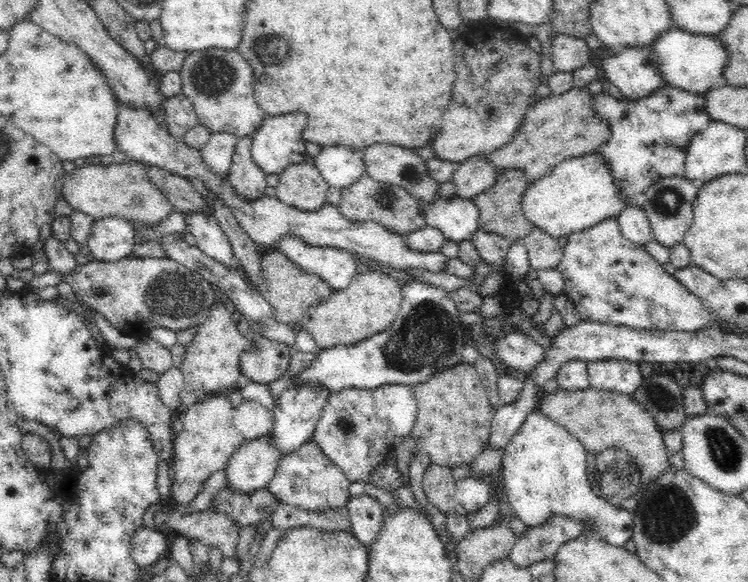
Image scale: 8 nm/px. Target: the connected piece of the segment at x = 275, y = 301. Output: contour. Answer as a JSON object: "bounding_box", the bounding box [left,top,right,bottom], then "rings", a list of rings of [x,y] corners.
{"bounding_box":[258,251,334,325],"rings":[[[280,251],[268,252],[262,256],[258,291],[272,305],[274,318],[287,325],[298,323],[308,307],[327,299],[334,292],[318,275],[300,270]]]}

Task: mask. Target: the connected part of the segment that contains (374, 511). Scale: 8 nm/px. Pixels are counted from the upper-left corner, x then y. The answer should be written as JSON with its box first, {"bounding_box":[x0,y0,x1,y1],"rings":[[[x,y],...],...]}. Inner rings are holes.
{"bounding_box":[347,494,386,547],"rings":[[[368,494],[351,497],[347,502],[351,533],[369,547],[380,535],[386,517],[385,507]]]}

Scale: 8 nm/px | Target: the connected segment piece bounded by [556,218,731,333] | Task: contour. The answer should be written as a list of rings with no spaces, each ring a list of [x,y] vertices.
[[[609,218],[609,219],[600,221],[598,224],[595,224],[594,226],[591,226],[590,228],[584,229],[582,232],[575,232],[575,233],[570,234],[570,236],[568,236],[568,242],[564,246],[562,260],[557,264],[556,268],[562,273],[562,276],[564,277],[564,292],[563,292],[563,294],[568,296],[568,298],[570,298],[570,300],[572,300],[573,304],[576,306],[576,308],[577,308],[577,310],[578,310],[578,312],[581,316],[582,321],[599,322],[599,323],[602,323],[602,324],[628,327],[628,328],[631,328],[631,329],[634,329],[634,330],[639,330],[639,331],[676,331],[676,332],[683,332],[683,333],[696,332],[696,331],[702,330],[704,328],[715,327],[715,326],[713,326],[714,323],[718,323],[718,328],[723,328],[724,325],[731,325],[731,324],[725,324],[725,322],[723,322],[723,320],[720,320],[720,322],[717,322],[717,320],[713,320],[713,318],[711,317],[711,314],[707,311],[706,308],[704,308],[704,305],[702,304],[702,301],[694,293],[690,292],[689,290],[686,290],[686,288],[684,288],[684,285],[680,284],[675,279],[674,276],[666,273],[666,271],[664,271],[664,268],[662,268],[662,264],[658,264],[648,254],[648,251],[643,247],[643,245],[636,245],[631,240],[628,240],[627,238],[624,238],[624,236],[622,236],[622,233],[620,232],[618,221],[615,218]]]

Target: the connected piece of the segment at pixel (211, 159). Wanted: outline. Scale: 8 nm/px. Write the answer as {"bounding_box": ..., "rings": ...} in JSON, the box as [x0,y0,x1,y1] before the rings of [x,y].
{"bounding_box":[199,132,238,178],"rings":[[[227,132],[211,134],[208,142],[199,150],[203,161],[214,174],[222,178],[227,177],[238,139]]]}

